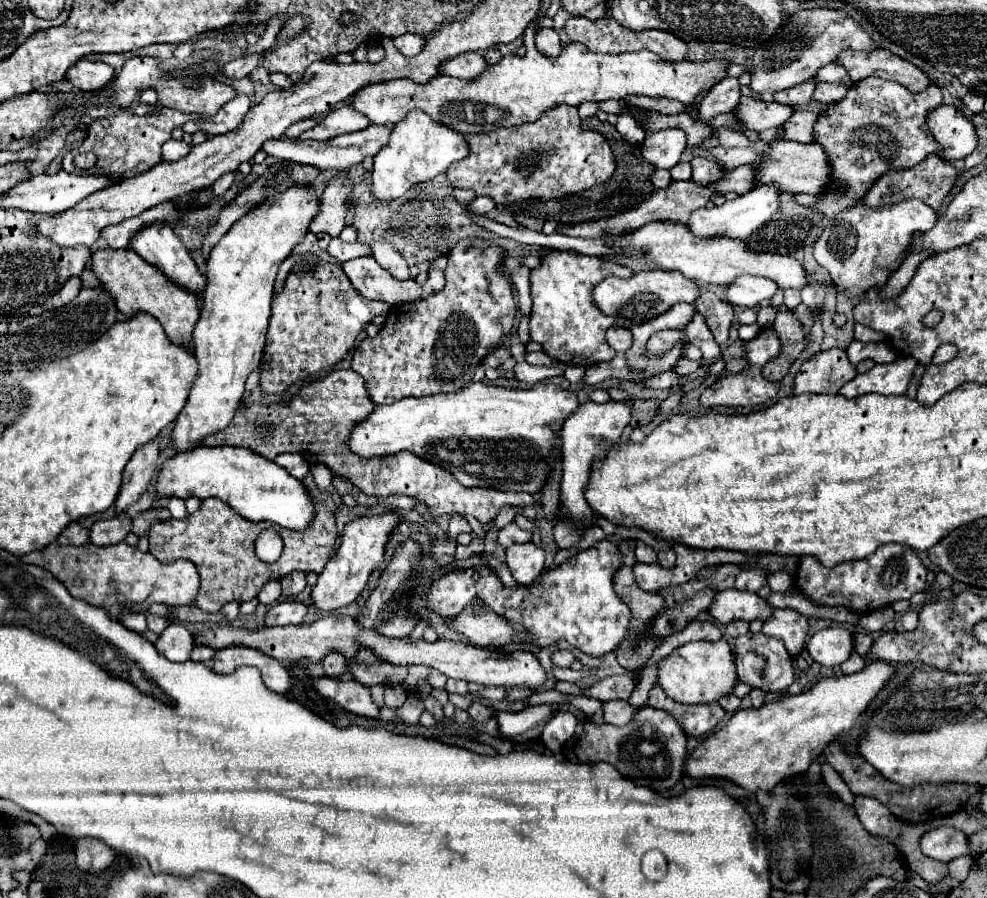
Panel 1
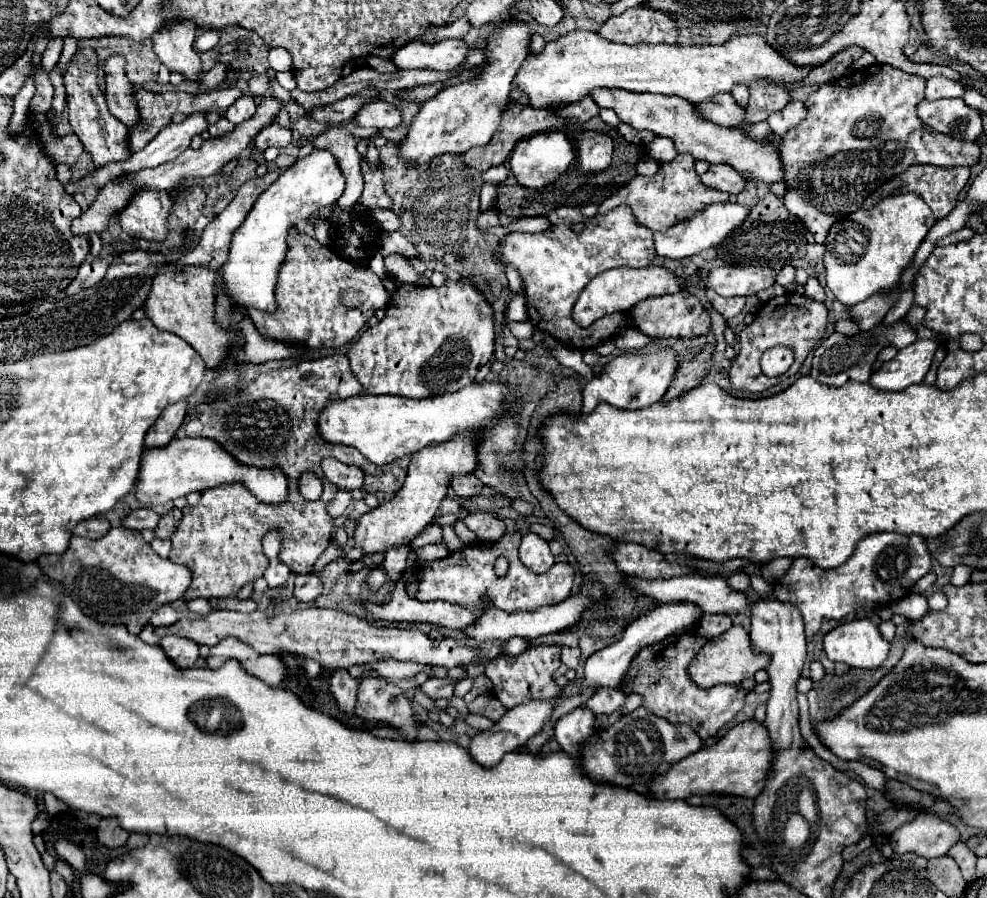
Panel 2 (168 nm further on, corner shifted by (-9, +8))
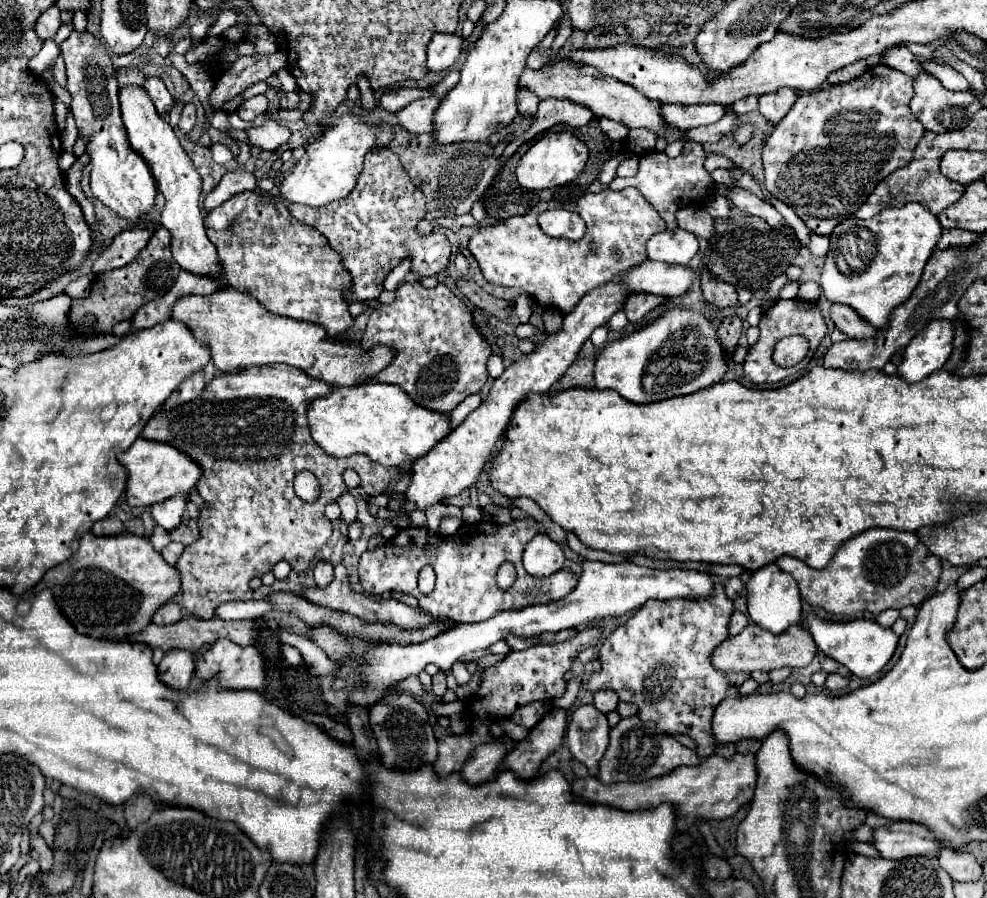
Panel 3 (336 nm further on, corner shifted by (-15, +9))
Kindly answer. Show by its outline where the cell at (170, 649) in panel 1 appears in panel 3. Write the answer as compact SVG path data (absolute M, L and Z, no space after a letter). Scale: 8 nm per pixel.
M170 650L158 664L160 682L172 690L188 690L192 674L194 674L194 660L192 654L184 650Z

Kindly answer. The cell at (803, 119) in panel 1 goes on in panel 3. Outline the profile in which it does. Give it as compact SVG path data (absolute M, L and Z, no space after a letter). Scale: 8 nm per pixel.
M780 88L780 92L770 92L770 94L760 96L760 98L758 98L758 102L760 102L758 110L760 110L760 114L766 116L772 124L778 124L778 122L786 116L786 112L794 106L796 98L798 98L798 96L794 94L794 90L790 90L790 88Z

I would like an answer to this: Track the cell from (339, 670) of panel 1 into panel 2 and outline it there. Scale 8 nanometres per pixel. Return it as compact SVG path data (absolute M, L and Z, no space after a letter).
M334 669L330 675L330 691L334 699L338 701L340 709L346 713L354 713L354 703L356 703L356 689L358 689L358 679L352 677L344 669Z

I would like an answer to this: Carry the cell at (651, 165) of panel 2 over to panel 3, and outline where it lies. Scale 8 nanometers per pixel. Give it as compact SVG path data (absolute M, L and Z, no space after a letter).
M638 156L624 160L618 168L616 168L616 176L634 176L638 172Z

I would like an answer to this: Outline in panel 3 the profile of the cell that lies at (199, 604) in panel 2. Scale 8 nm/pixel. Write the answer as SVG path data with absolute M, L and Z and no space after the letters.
M250 600L250 602L226 602L218 608L218 616L224 620L254 620L272 612L274 606L268 600Z

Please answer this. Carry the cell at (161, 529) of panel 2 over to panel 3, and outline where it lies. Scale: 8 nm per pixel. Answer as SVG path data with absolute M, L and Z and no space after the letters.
M188 520L188 524L182 524L180 528L176 528L172 534L170 534L170 538L174 540L174 542L180 542L180 544L184 544L184 546L188 546L188 544L194 544L194 540L200 536L200 528L198 528L198 524L194 522L194 520Z

